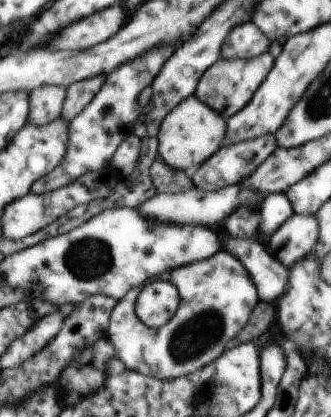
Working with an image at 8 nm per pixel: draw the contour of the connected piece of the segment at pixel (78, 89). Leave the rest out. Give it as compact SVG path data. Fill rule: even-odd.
M99 75L70 84L65 88L65 102L62 104L60 119L67 123L75 119L91 102L91 99L98 94L105 82L105 76Z

